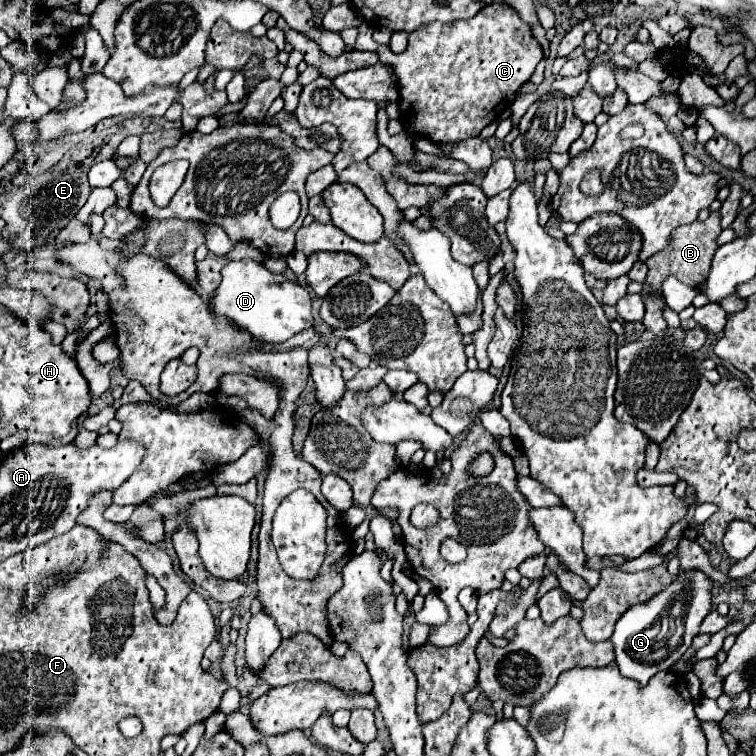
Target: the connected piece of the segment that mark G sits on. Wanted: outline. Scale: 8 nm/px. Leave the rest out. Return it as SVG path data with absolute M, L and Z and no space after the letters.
M688 570L684 574L678 574L676 580L668 588L664 588L656 598L632 606L616 622L614 634L610 638L616 654L614 662L620 666L620 672L626 678L646 684L656 672L668 670L674 662L678 662L692 644L692 638L698 634L700 622L712 608L710 590L712 582L704 572Z

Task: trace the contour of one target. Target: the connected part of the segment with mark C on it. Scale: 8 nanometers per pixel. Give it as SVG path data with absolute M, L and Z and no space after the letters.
M488 4L474 18L458 20L452 24L432 22L410 34L408 48L402 54L394 54L388 45L380 45L373 39L375 28L364 21L358 28L355 49L376 52L380 62L394 66L400 84L400 120L408 132L420 132L418 136L452 142L466 136L478 136L482 126L498 120L500 110L508 110L516 98L518 88L530 80L536 64L544 52L530 32L530 26L506 4Z

